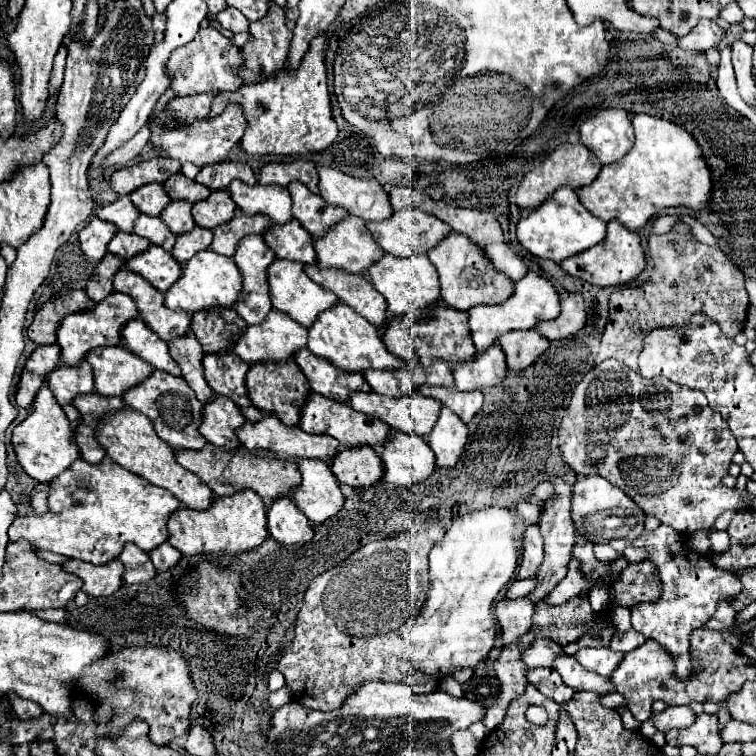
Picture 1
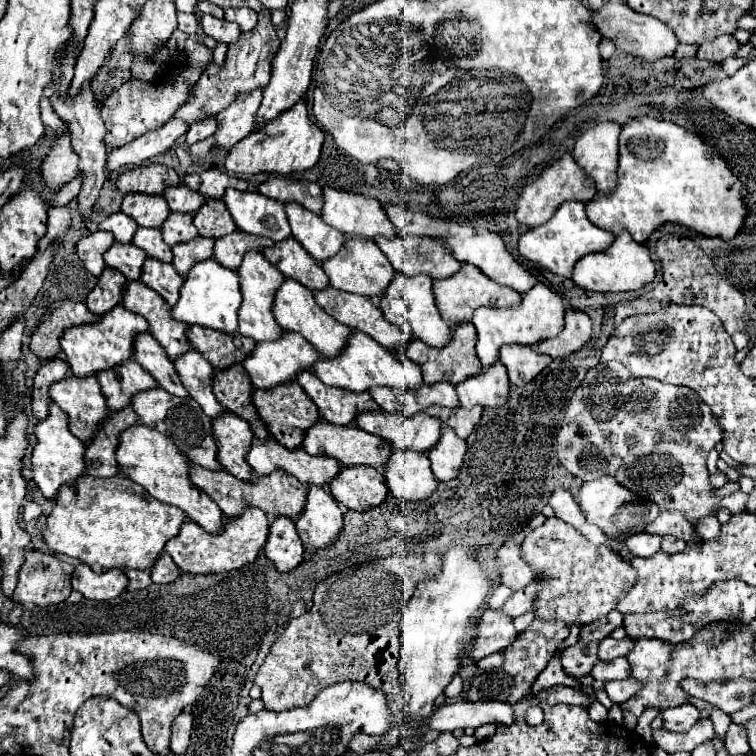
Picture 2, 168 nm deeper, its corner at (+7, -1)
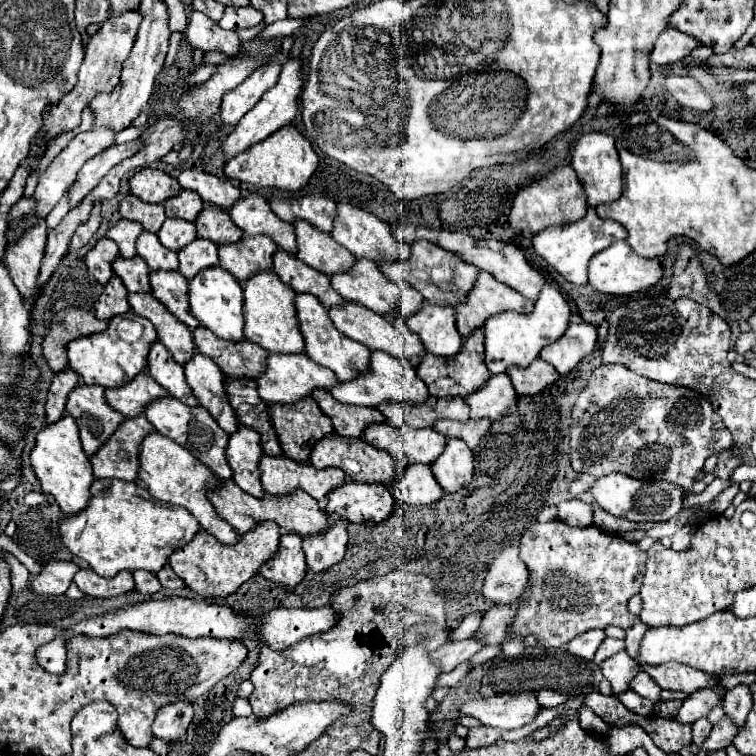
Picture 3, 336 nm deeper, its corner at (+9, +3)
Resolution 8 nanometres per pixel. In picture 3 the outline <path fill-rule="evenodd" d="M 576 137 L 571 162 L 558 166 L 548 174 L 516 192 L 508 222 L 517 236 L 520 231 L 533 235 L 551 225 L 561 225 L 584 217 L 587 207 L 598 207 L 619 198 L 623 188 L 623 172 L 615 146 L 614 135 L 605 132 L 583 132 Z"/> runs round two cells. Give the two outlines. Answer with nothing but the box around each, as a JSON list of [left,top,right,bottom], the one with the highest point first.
[[571,132,623,207],[508,163,589,236]]

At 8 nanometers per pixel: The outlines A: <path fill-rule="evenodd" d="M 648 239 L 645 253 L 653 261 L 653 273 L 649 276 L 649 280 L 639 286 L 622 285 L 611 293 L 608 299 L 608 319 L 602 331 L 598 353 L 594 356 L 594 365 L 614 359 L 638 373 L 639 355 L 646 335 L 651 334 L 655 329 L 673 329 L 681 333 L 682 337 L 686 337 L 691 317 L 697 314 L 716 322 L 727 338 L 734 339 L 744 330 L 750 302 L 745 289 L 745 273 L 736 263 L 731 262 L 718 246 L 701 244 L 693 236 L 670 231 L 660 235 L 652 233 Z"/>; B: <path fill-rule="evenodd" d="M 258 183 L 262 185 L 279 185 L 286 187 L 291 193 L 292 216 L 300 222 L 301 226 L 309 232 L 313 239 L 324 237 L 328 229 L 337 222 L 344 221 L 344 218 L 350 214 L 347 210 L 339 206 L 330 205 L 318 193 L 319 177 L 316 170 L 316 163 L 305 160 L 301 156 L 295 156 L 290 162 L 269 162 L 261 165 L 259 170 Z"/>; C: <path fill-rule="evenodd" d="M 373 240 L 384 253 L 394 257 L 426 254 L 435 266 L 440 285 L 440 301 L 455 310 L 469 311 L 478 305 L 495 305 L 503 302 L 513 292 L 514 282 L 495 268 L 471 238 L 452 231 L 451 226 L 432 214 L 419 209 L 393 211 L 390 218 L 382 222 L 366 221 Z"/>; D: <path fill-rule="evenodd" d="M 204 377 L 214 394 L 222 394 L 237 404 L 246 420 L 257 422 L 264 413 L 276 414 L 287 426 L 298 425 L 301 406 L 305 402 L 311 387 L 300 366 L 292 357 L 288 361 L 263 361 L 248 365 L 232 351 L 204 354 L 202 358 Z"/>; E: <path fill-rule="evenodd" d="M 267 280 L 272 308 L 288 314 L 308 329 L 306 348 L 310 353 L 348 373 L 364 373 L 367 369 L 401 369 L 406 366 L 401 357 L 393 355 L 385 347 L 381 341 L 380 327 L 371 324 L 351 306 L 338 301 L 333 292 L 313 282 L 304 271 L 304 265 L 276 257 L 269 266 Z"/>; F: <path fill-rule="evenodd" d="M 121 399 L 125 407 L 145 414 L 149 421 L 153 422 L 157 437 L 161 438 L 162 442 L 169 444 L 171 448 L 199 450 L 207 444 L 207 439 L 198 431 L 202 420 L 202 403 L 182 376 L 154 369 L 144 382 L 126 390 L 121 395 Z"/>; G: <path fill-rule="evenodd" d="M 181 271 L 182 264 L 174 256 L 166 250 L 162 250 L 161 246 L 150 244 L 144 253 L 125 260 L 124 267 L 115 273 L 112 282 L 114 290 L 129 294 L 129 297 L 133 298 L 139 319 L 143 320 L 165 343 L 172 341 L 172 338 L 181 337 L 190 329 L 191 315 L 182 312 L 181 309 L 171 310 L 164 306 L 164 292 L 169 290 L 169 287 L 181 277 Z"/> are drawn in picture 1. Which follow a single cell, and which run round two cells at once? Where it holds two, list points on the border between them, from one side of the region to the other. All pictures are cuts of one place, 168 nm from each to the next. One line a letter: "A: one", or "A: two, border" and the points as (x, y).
A: one
B: two, border (286, 187), (291, 181), (299, 180), (313, 192), (317, 193)
C: two, border (452, 231), (445, 235), (428, 254)
D: two, border (249, 365), (245, 374), (246, 393), (250, 401), (264, 412)
E: two, border (338, 301), (325, 309), (308, 329)
F: one
G: two, border (124, 267), (126, 266), (142, 275), (163, 293)

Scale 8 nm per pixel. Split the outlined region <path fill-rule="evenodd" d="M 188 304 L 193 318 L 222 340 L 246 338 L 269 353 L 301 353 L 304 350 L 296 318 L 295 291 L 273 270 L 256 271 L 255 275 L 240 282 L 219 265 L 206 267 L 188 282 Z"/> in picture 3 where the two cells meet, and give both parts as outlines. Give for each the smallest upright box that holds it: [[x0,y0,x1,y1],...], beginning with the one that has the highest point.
[[188,265,245,341],[243,270,304,353]]

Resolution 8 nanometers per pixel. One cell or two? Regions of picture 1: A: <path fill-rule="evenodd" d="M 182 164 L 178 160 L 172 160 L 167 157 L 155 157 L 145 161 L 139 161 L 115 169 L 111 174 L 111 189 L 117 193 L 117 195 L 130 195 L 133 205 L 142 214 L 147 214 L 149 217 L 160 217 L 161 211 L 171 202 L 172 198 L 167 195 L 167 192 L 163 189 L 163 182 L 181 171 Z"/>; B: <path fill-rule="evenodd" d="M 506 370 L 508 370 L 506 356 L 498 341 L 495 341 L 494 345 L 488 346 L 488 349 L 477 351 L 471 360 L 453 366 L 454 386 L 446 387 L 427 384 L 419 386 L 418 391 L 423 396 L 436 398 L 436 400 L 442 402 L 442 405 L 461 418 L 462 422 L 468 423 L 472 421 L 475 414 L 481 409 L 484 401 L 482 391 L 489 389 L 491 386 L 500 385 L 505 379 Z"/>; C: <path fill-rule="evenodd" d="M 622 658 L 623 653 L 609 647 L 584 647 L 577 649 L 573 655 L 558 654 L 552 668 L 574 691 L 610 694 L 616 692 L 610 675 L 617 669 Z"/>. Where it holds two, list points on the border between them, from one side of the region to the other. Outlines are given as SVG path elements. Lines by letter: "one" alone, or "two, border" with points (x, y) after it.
A: two, border (161, 184), (154, 181), (144, 183), (137, 187), (130, 195)
B: two, border (453, 387), (459, 390), (479, 389), (481, 391)
C: two, border (571, 655), (587, 669), (601, 676), (609, 677)

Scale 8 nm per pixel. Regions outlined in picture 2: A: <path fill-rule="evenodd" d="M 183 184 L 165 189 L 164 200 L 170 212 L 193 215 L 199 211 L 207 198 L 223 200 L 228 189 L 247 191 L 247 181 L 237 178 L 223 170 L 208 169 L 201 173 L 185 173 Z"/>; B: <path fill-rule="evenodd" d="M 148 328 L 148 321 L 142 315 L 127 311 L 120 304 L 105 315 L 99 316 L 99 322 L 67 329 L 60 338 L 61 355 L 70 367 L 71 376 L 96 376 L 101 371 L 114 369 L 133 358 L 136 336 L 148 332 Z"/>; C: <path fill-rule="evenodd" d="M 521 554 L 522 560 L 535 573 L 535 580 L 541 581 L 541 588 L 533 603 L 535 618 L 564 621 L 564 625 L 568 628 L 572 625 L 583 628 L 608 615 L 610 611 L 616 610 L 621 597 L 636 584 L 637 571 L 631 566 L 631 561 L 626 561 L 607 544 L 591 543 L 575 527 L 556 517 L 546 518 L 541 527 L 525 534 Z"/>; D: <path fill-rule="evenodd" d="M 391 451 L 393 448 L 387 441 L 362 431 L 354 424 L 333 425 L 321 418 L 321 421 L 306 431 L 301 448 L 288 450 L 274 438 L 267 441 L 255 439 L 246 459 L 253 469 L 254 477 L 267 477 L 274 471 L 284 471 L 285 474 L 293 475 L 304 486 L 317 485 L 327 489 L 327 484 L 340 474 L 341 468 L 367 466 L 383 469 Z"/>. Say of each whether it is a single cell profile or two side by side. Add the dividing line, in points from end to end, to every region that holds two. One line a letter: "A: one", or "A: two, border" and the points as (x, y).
A: two, border (182, 184), (185, 184), (191, 190), (196, 190), (206, 198)
B: one
C: one
D: two, border (301, 448), (312, 455), (326, 455), (335, 458), (341, 467)

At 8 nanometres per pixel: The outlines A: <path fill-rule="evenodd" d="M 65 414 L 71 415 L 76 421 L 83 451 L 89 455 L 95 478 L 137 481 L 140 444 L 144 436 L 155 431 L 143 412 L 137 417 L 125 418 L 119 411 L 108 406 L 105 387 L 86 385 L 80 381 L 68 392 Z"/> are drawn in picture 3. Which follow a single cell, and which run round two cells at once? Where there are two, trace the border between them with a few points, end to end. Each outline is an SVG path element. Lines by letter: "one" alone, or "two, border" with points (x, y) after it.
A: two, border (124, 417), (108, 438), (89, 456)

